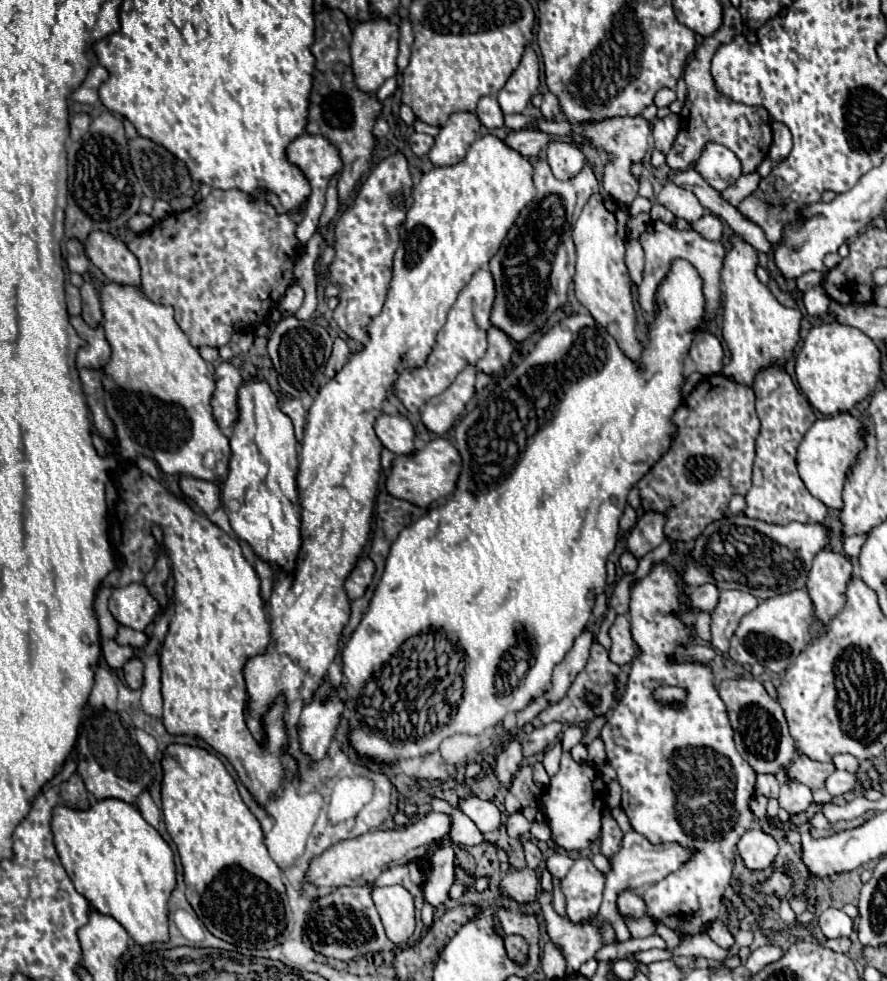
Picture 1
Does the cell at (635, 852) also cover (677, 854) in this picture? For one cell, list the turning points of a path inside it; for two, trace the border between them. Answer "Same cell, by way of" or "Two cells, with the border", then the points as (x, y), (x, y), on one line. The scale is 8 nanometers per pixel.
Same cell, by way of (656, 857)

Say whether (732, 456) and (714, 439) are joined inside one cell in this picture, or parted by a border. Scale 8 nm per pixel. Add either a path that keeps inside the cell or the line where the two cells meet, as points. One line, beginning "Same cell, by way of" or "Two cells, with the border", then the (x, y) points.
Same cell, by way of (723, 448)

